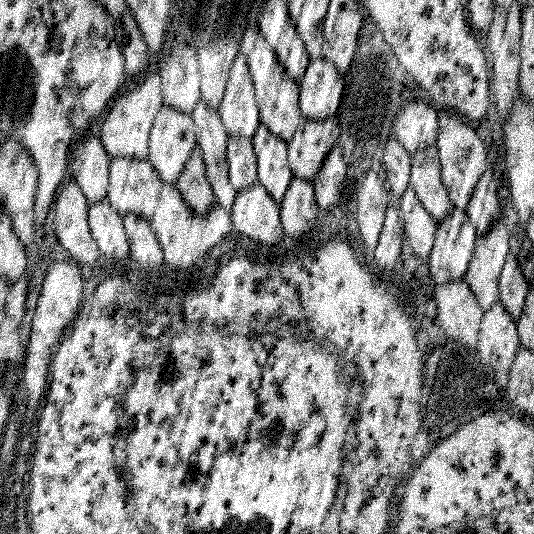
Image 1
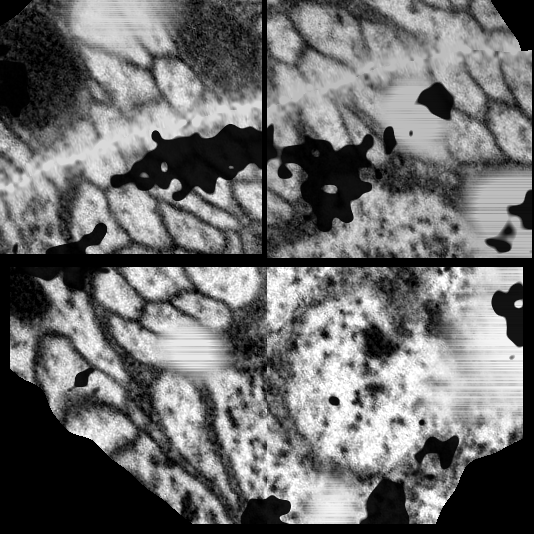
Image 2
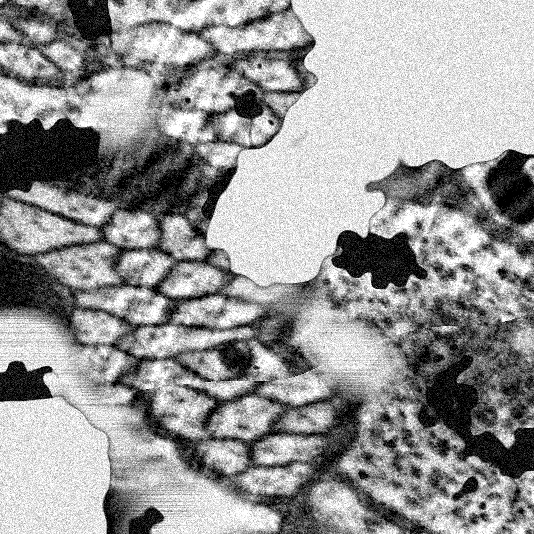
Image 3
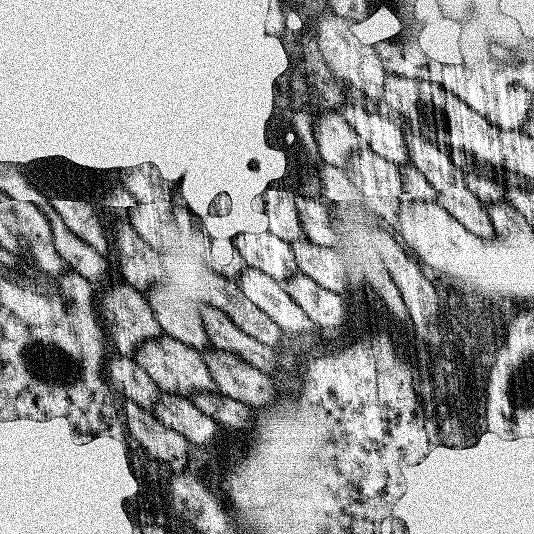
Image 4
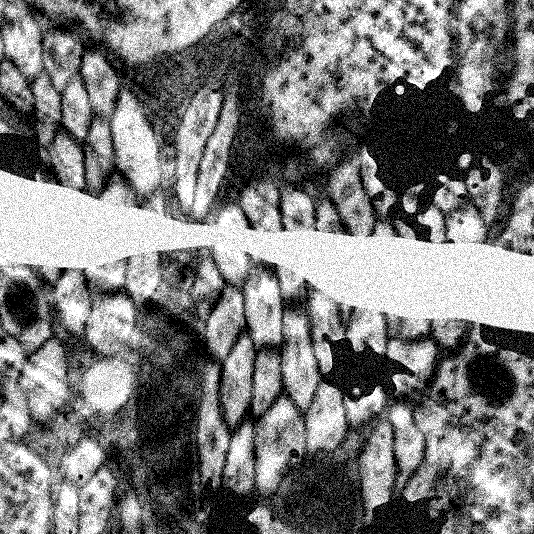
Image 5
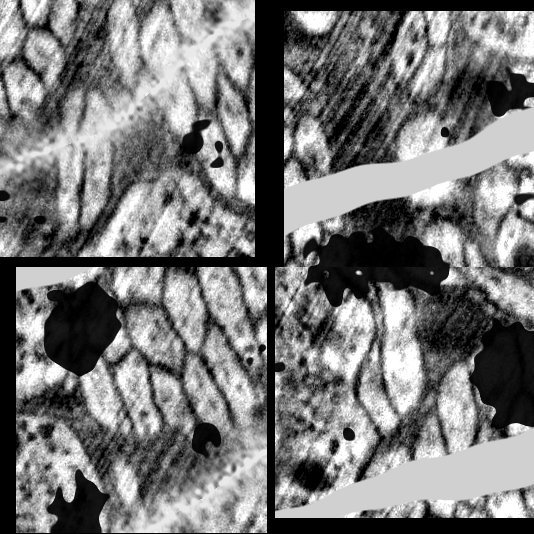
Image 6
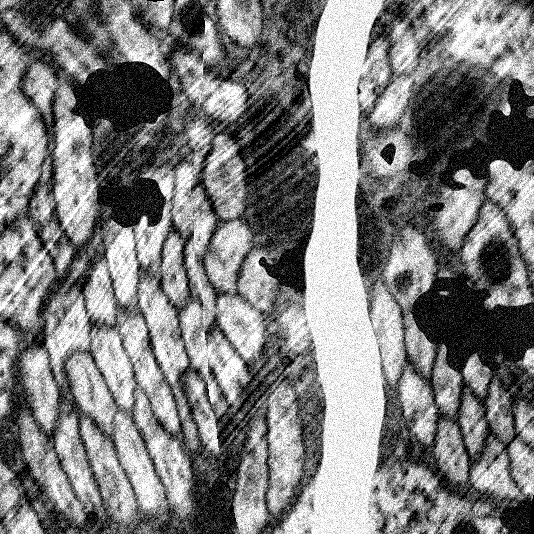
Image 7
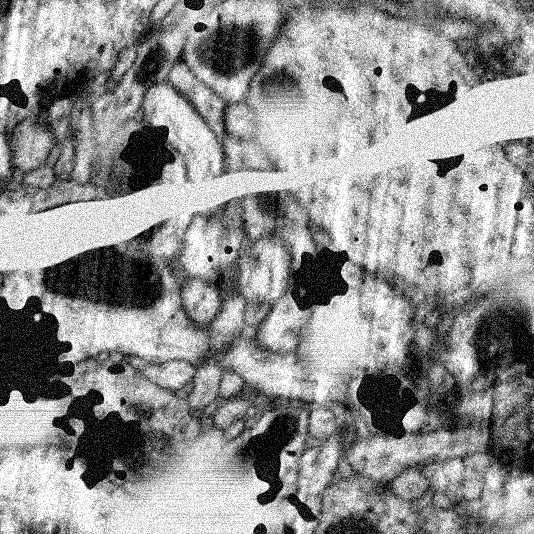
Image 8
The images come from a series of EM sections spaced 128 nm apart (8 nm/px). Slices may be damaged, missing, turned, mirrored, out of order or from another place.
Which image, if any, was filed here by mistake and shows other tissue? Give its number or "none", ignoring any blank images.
8

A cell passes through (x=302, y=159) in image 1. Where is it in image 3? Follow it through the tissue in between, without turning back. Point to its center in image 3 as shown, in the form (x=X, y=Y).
(x=179, y=240)

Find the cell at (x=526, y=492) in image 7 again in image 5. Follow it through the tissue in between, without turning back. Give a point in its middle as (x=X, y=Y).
(x=22, y=39)

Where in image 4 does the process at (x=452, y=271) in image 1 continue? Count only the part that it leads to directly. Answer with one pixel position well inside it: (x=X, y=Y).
(x=457, y=199)

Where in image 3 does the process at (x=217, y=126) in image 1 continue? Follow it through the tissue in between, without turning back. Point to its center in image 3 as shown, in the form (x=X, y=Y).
(x=167, y=340)

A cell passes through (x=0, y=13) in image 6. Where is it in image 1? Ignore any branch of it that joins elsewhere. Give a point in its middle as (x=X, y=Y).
(x=275, y=175)

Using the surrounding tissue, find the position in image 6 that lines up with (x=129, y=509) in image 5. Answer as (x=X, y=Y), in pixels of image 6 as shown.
(x=380, y=40)

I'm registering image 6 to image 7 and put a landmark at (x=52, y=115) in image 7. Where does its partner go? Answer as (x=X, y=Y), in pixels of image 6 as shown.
(x=378, y=298)

